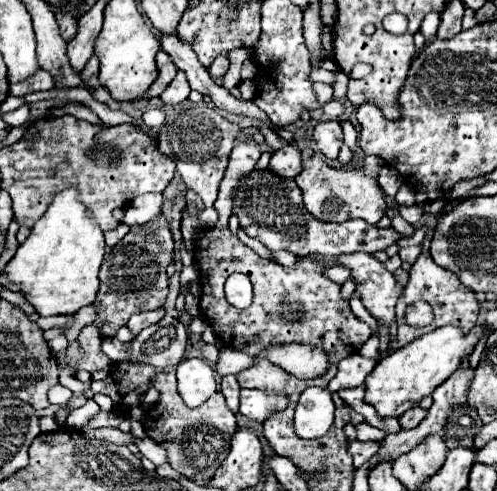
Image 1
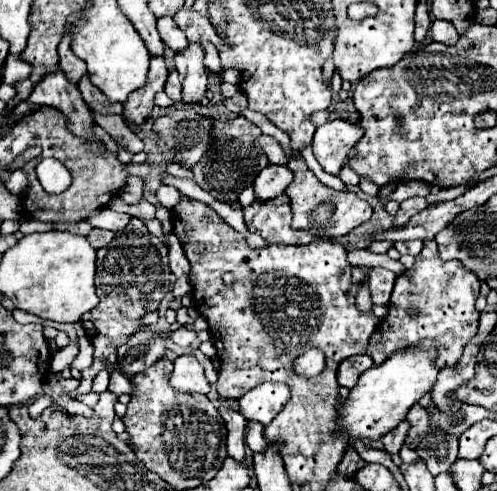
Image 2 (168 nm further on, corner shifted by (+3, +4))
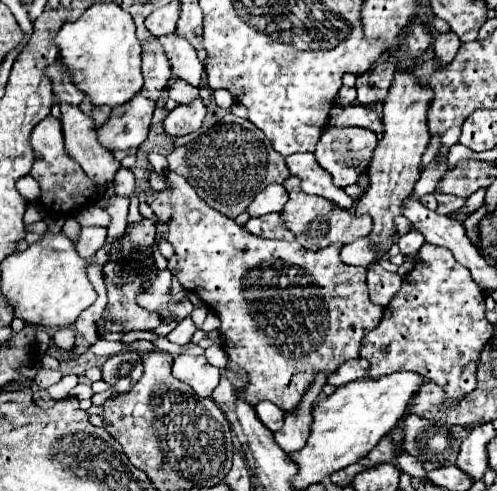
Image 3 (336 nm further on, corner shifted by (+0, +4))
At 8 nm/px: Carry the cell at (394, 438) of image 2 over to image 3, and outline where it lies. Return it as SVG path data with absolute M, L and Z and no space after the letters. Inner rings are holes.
M383 438L367 456L373 464L381 464L381 462L393 462L395 454L393 454L393 446L389 442L389 438Z

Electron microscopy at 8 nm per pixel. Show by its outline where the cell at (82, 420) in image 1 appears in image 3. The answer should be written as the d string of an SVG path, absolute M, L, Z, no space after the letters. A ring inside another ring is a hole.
M77 384L69 394L67 398L77 398L77 400L90 399L93 396L93 390L89 384Z

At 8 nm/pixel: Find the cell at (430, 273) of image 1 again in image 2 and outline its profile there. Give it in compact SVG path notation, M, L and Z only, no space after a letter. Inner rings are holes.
M426 240L422 252L416 256L416 262L410 270L396 278L392 298L388 304L388 316L378 324L374 338L370 338L368 354L374 358L374 364L382 364L390 352L420 342L422 338L434 338L438 344L438 366L454 364L462 356L464 346L476 334L480 312L474 308L474 302L480 292L480 282L466 270L460 262L442 262L434 240ZM416 308L418 316L408 316L408 310Z

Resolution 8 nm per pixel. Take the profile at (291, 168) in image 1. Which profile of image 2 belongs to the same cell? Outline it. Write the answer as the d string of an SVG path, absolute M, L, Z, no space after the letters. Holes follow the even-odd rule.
M268 164L254 180L254 192L256 200L268 200L286 190L286 186L292 182L294 172L284 164Z

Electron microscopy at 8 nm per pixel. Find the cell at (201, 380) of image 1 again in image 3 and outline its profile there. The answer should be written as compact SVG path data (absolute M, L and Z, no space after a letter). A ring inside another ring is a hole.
M181 354L173 360L173 376L189 384L199 396L211 396L221 378L219 368L207 364L205 356Z

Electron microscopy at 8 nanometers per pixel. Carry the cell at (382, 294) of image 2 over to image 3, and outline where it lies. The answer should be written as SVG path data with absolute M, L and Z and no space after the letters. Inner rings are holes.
M371 264L367 268L367 284L371 300L379 306L387 306L389 300L397 294L403 278L399 274L383 270L379 264Z

